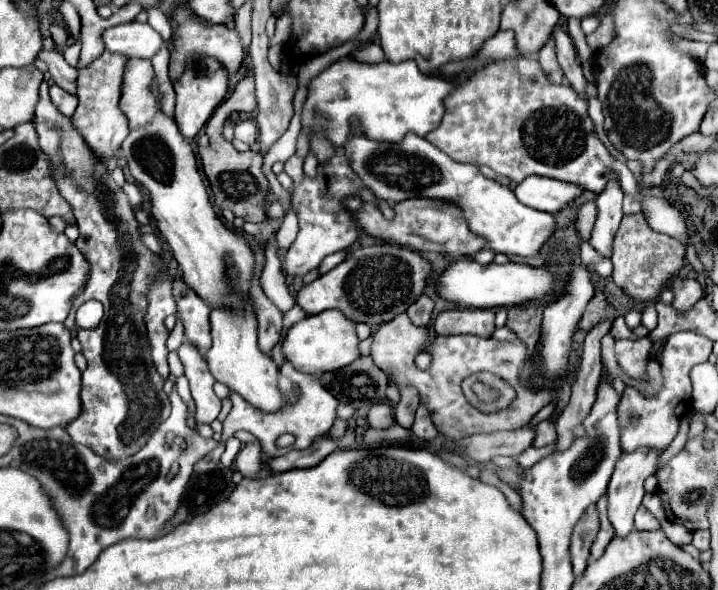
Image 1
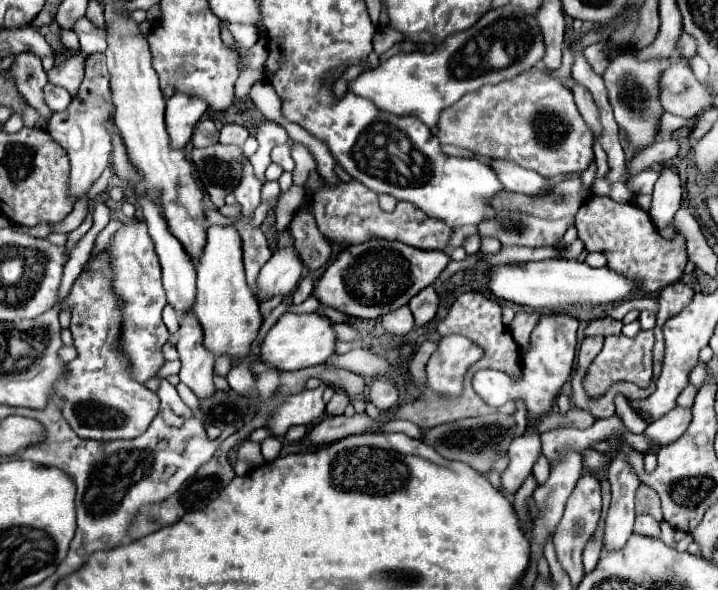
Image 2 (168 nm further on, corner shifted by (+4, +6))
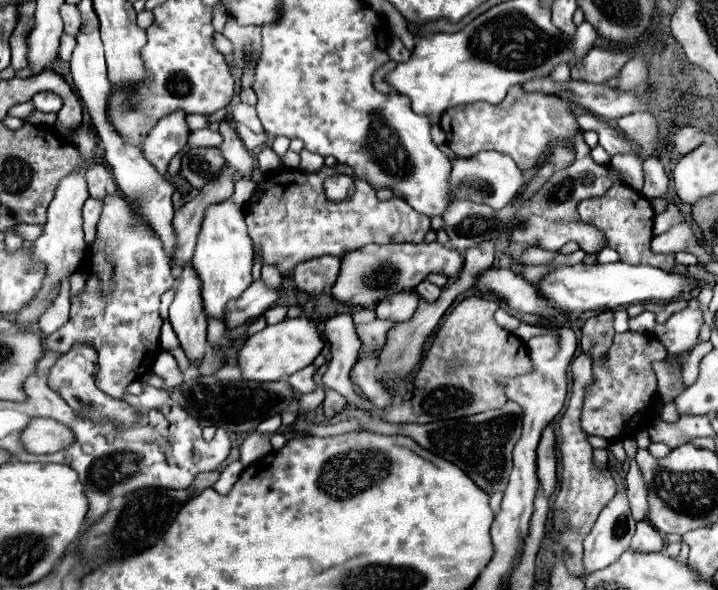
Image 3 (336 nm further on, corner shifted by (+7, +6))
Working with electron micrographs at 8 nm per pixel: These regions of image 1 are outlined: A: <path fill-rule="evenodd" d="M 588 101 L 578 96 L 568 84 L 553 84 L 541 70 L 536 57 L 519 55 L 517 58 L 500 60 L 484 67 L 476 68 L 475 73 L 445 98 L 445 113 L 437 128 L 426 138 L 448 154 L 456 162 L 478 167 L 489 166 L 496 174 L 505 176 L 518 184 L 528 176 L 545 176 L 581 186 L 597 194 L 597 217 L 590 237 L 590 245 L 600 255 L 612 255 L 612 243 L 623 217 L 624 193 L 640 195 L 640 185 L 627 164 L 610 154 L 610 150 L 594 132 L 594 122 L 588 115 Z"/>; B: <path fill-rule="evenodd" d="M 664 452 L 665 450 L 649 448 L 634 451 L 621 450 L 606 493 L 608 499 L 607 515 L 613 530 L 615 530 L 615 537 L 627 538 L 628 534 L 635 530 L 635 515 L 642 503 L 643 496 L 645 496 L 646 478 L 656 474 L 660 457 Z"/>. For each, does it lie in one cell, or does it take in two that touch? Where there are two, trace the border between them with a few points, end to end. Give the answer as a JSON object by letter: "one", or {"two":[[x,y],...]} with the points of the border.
{"A":{"two":[[624,192],[620,188],[620,183],[615,178],[612,178],[599,194]]},"B":"one"}

